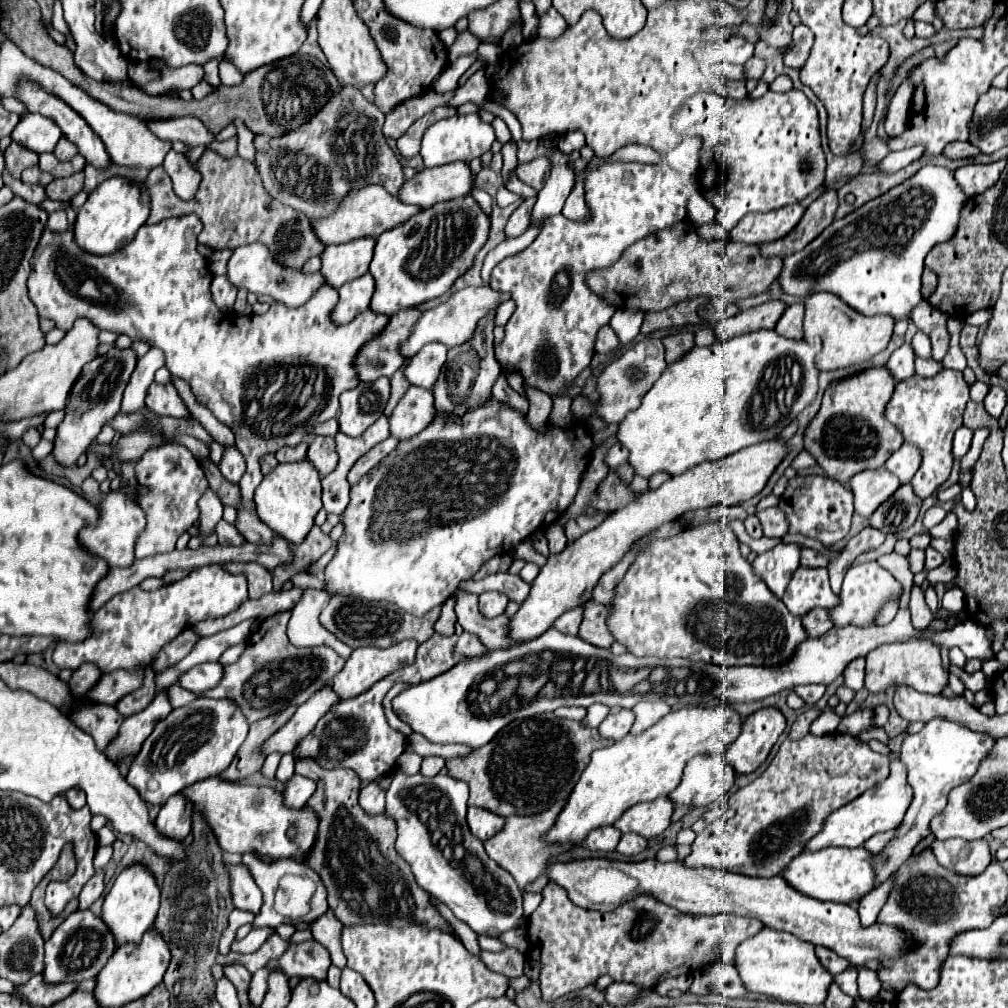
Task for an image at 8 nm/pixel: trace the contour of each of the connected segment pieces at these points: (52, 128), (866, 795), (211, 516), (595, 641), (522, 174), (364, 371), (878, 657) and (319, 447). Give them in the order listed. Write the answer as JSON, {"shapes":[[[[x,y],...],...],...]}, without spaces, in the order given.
{"shapes":[[[[25,114],[19,124],[15,126],[11,138],[13,142],[41,154],[41,152],[53,152],[57,140],[63,136],[61,128],[41,114]]],[[[897,758],[891,762],[891,774],[885,782],[869,788],[869,792],[863,792],[857,800],[853,800],[853,802],[841,806],[837,812],[829,814],[821,832],[817,832],[817,836],[813,836],[813,840],[809,840],[805,844],[803,852],[815,852],[815,850],[829,848],[829,846],[845,846],[845,848],[863,846],[873,834],[891,830],[897,824],[901,824],[903,814],[907,812],[907,808],[911,804],[911,798],[913,798],[913,790],[907,784],[907,770],[901,764],[901,760]]],[[[207,490],[203,494],[203,498],[199,500],[199,510],[201,510],[201,516],[199,516],[199,534],[189,540],[189,548],[191,549],[203,546],[203,538],[209,536],[213,532],[213,528],[217,526],[217,522],[223,518],[223,504],[217,498],[217,494],[211,492],[211,490]]],[[[589,600],[583,606],[583,622],[579,628],[579,638],[593,646],[609,648],[615,638],[607,630],[605,618],[607,618],[607,608],[603,604],[597,604],[595,600]]],[[[535,158],[527,164],[519,164],[517,174],[525,184],[533,186],[539,192],[549,178],[549,158]]],[[[421,308],[397,312],[389,318],[387,328],[361,348],[355,362],[363,382],[373,382],[381,376],[391,378],[391,374],[395,374],[405,360],[401,356],[401,344],[409,338],[409,332],[413,332],[413,324],[417,324],[417,316],[421,316],[421,312]]],[[[907,640],[897,644],[885,644],[881,648],[875,648],[867,656],[867,676],[865,676],[865,688],[873,694],[887,690],[889,686],[911,686],[917,692],[929,692],[939,694],[941,688],[947,684],[947,674],[941,664],[941,654],[937,646],[933,646],[929,640]]],[[[315,436],[309,444],[307,460],[321,472],[321,476],[327,476],[337,466],[337,452],[335,452],[335,438],[331,436]]]]}

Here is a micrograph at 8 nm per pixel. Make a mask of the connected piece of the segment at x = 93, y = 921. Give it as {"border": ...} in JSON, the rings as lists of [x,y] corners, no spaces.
{"border":[[[77,910],[69,918],[65,918],[57,926],[53,936],[45,942],[43,980],[45,984],[61,984],[61,982],[81,982],[95,978],[113,952],[115,952],[115,940],[109,928],[103,924],[103,920],[97,918],[91,910]]]}

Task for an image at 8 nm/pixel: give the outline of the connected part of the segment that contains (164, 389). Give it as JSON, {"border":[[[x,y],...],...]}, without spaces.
{"border":[[[171,382],[167,384],[151,384],[147,390],[147,398],[145,404],[155,412],[163,414],[163,416],[175,416],[175,418],[183,418],[183,416],[191,416],[191,412],[185,408],[185,402],[177,396],[177,390],[173,388]]]}

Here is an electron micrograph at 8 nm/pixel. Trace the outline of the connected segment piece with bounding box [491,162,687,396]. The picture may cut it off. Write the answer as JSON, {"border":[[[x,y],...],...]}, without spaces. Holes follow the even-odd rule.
{"border":[[[629,162],[605,164],[597,170],[591,170],[585,178],[585,202],[591,212],[589,220],[581,220],[581,224],[577,224],[577,220],[569,220],[565,216],[545,218],[539,236],[523,252],[505,258],[501,264],[497,264],[491,274],[491,286],[495,290],[511,292],[513,300],[517,302],[513,316],[505,324],[505,340],[495,346],[497,360],[511,362],[517,370],[521,370],[521,376],[527,384],[551,396],[557,396],[557,392],[563,390],[567,382],[571,382],[581,370],[589,366],[595,352],[595,334],[615,314],[615,308],[611,308],[611,304],[591,292],[591,288],[585,284],[585,276],[593,270],[613,266],[625,248],[649,236],[651,232],[663,230],[687,216],[687,204],[677,204],[677,172],[671,170],[669,164],[651,166]],[[559,270],[567,272],[571,280],[569,292],[563,298],[557,298],[551,290],[553,278]]]}

